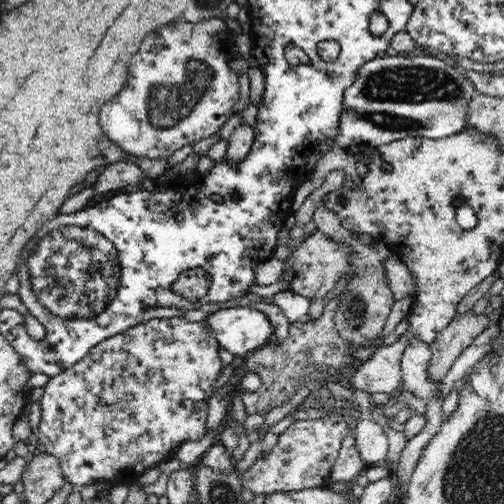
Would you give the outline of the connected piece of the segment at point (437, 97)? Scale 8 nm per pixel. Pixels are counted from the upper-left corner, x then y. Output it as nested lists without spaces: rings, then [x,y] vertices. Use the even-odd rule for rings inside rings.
[[[376,57],[363,64],[356,80],[344,92],[342,114],[340,114],[339,133],[336,146],[350,149],[351,146],[378,148],[406,138],[428,138],[438,140],[458,134],[464,129],[467,120],[467,109],[479,93],[465,72],[457,64],[445,57]]]

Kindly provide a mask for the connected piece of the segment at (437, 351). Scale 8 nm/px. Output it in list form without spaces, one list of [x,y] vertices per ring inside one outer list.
[[[472,310],[450,320],[446,328],[438,331],[436,338],[429,344],[432,349],[428,363],[430,381],[441,382],[450,372],[461,352],[470,346],[474,339],[489,325],[490,317],[474,315]]]

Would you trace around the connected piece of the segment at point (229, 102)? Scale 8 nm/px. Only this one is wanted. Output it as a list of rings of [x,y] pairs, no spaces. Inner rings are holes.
[[[224,16],[197,23],[176,21],[150,32],[142,42],[140,52],[130,60],[126,86],[101,107],[99,121],[104,135],[126,153],[154,160],[168,158],[184,146],[219,133],[224,122],[232,116],[233,108],[240,98],[239,78],[228,68],[226,58],[230,43]]]

